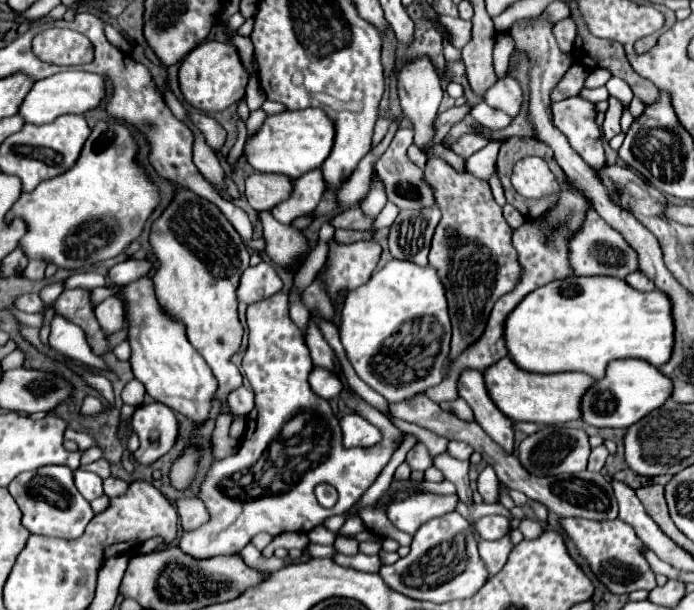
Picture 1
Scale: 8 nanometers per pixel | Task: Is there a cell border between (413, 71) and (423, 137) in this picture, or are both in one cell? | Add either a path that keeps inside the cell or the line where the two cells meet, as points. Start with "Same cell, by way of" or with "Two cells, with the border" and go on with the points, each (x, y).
Same cell, by way of (423, 114)

